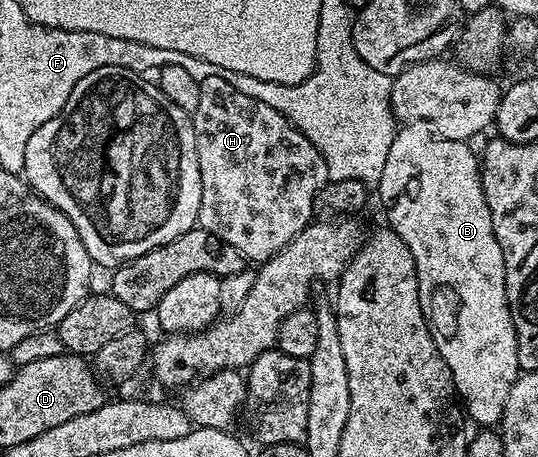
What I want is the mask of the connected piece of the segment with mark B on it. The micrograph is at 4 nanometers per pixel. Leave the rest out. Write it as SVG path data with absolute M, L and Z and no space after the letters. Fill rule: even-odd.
M410 121L401 124L396 130L394 143L390 143L390 155L386 155L386 167L382 167L382 175L378 192L380 201L384 204L384 213L388 216L387 224L410 247L410 255L414 255L416 274L418 275L418 299L424 312L424 317L431 325L432 338L442 355L446 359L446 367L450 367L452 382L456 388L456 396L462 402L463 408L477 421L480 427L496 427L500 424L500 417L504 414L506 399L510 395L510 387L516 382L522 370L518 363L516 350L516 328L512 322L512 312L506 299L506 279L504 278L504 256L502 247L498 247L498 239L494 235L494 227L490 219L490 207L486 207L486 195L482 191L480 182L480 163L477 154L472 154L471 144L467 140L455 141L444 138L436 132L428 121Z

